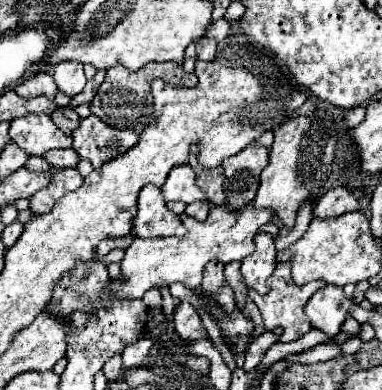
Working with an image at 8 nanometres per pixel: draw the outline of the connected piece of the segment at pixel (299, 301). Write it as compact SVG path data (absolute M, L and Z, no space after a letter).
M278 263L276 269L274 269L274 273L272 273L270 279L268 279L270 293L258 295L254 289L248 289L248 295L250 295L250 299L258 305L266 329L282 327L282 329L284 329L282 341L296 341L296 339L300 339L300 337L308 333L311 329L311 323L305 316L304 305L306 305L308 299L314 295L314 291L322 289L324 285L326 285L326 283L322 283L322 281L310 281L310 283L306 283L306 285L296 285L296 283L292 281L292 275L290 275L290 263Z

